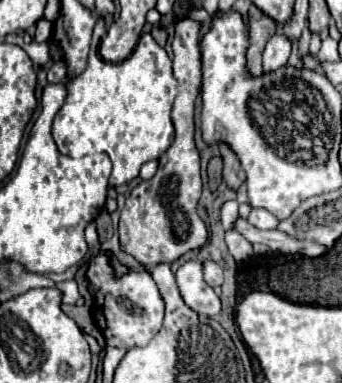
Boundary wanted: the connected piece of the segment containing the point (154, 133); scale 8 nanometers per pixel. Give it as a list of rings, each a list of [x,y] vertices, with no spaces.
[[[98,18],[90,45],[90,58],[84,72],[76,78],[66,78],[66,62],[58,60],[48,70],[48,82],[66,86],[66,100],[58,110],[52,126],[52,136],[58,150],[66,156],[81,156],[106,152],[114,164],[109,186],[128,184],[148,160],[158,160],[174,140],[174,126],[170,120],[170,106],[176,98],[176,82],[172,76],[172,62],[164,48],[160,48],[150,34],[142,34],[134,52],[118,64],[102,60],[98,52],[107,32],[105,21]]]

